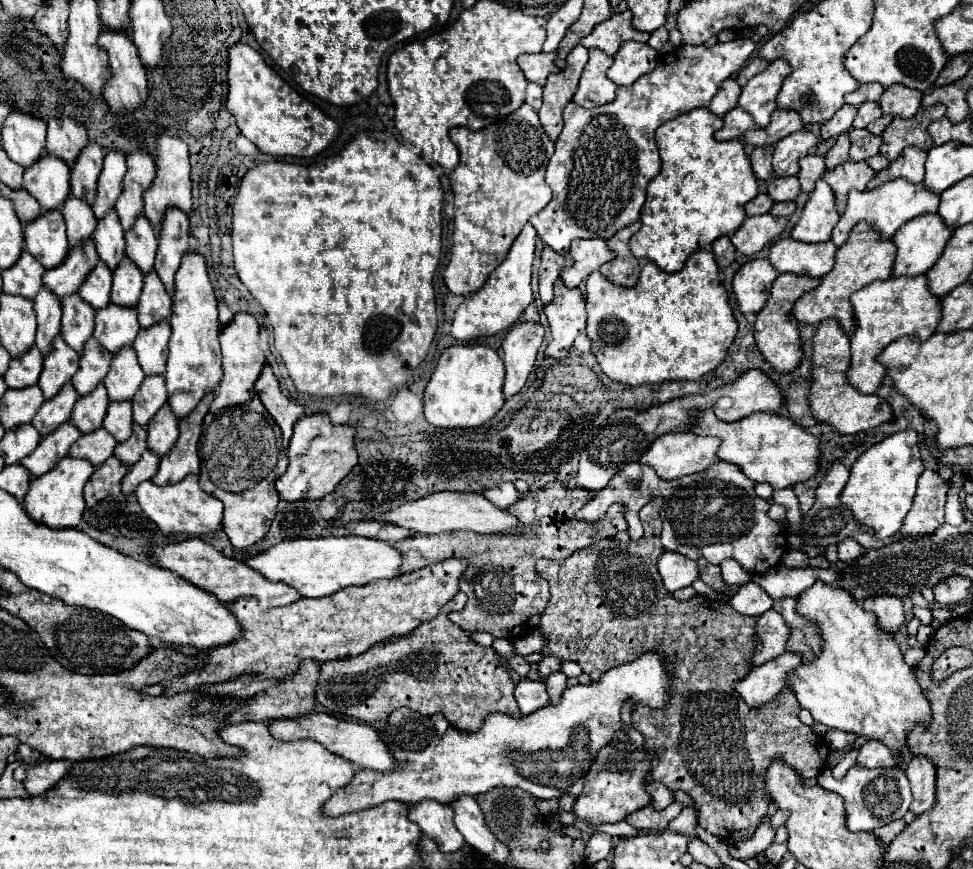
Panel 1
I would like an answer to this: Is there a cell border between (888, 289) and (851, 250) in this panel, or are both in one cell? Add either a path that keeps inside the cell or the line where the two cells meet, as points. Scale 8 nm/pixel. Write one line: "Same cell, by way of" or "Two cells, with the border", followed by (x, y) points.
Two cells, with the border (849, 337), (852, 337), (855, 332), (850, 296), (864, 288), (864, 286), (872, 284), (872, 282), (887, 280), (892, 277)

